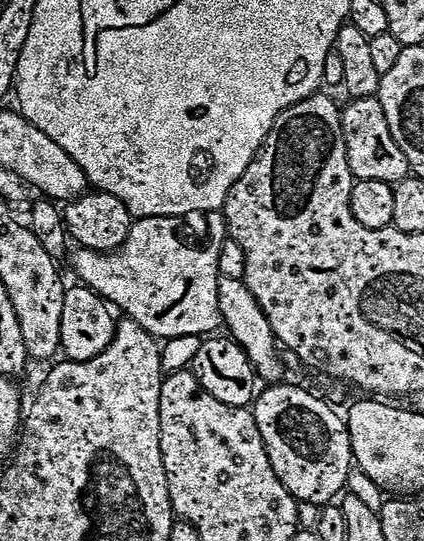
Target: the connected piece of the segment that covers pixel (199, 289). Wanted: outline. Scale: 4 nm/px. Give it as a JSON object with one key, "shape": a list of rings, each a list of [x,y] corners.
{"shape":[[[198,211],[173,217],[135,219],[125,241],[113,252],[76,250],[75,275],[80,284],[97,292],[108,304],[123,310],[122,314],[144,327],[156,340],[173,337],[210,336],[220,330],[219,318],[219,258],[223,242],[228,242],[227,220],[218,211]]]}

